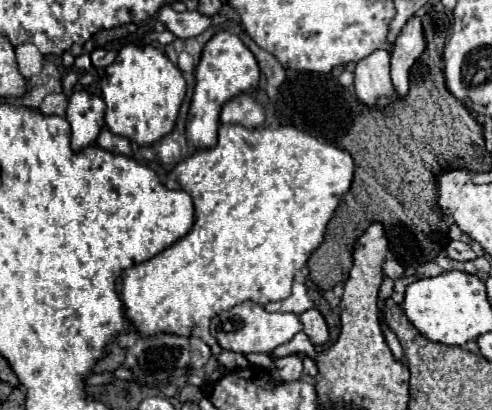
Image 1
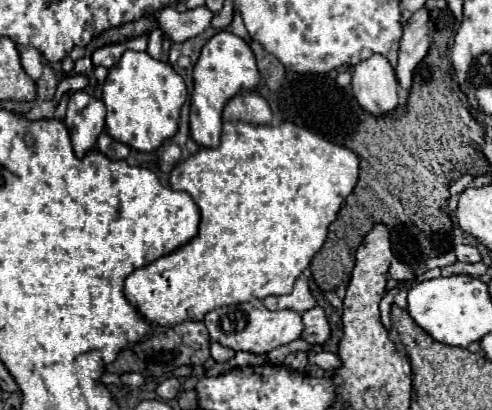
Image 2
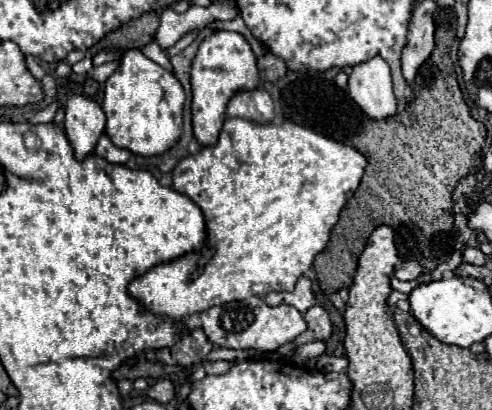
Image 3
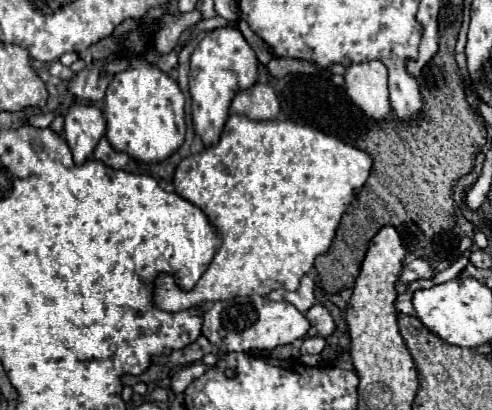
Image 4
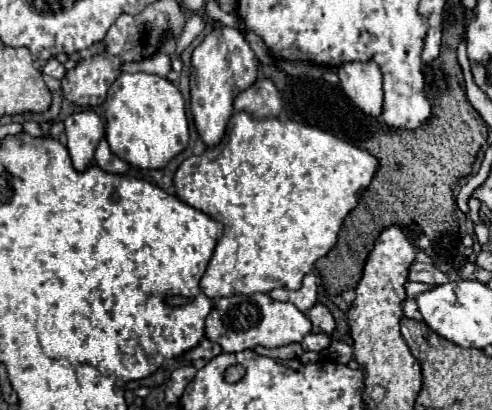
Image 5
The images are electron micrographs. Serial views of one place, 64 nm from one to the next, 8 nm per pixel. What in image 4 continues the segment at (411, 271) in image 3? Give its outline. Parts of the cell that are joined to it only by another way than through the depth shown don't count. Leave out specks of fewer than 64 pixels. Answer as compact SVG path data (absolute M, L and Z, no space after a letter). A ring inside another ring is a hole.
M426 260L406 262L402 276L400 276L400 280L406 282L406 284L414 282L414 280L432 280L432 278L434 278L434 270L430 268L430 264Z

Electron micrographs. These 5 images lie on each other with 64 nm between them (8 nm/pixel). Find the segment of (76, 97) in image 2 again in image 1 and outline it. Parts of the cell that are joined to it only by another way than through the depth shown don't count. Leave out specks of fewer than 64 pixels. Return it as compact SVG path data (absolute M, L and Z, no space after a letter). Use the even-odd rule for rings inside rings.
M86 90L74 92L68 100L66 120L72 126L72 150L82 152L96 144L100 130L104 128L106 104L102 98L88 94Z

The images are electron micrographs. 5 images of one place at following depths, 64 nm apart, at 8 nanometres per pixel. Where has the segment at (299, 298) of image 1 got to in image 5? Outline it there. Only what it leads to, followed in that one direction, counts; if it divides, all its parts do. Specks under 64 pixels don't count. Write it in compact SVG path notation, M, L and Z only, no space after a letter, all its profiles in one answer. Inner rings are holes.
M306 274L300 290L288 290L288 288L276 288L270 292L274 300L280 302L292 302L300 312L308 312L316 304L316 274Z

